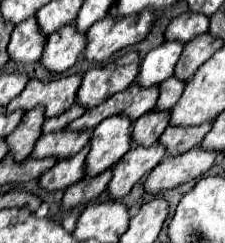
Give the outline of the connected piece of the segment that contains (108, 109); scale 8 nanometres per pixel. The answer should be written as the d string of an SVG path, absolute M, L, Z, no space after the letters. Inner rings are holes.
M133 83L125 91L115 93L113 97L109 97L101 105L85 111L85 115L81 115L79 119L71 121L67 125L67 131L79 133L79 131L95 129L95 125L99 125L103 119L113 117L113 115L125 115L131 121L137 121L137 117L149 113L155 107L157 95L159 95L157 87L141 89L137 83Z

